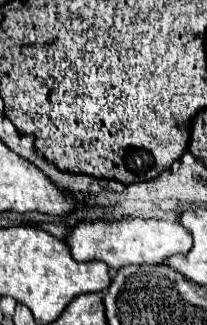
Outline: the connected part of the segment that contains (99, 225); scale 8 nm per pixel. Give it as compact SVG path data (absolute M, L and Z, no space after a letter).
M125 216L111 222L81 220L67 232L65 242L75 262L101 260L113 270L129 264L161 264L169 254L185 254L191 250L191 238L181 230L181 226L177 226L177 222L145 220L137 216Z

